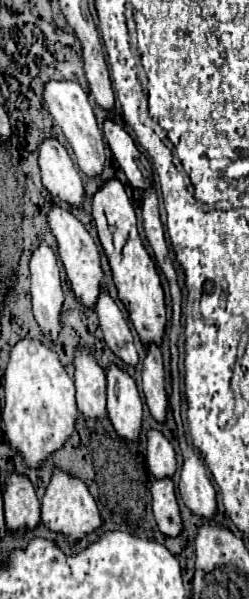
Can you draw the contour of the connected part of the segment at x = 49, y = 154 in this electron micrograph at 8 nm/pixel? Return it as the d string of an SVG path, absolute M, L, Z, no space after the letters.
M45 138L37 146L37 152L41 180L49 194L71 206L81 206L83 202L81 176L73 166L65 146L55 138Z

